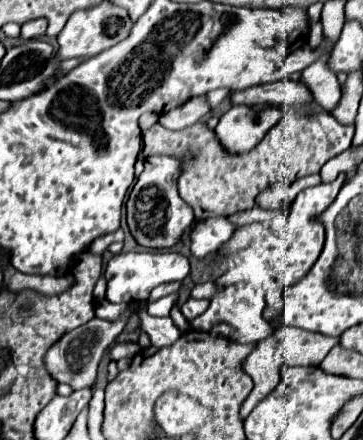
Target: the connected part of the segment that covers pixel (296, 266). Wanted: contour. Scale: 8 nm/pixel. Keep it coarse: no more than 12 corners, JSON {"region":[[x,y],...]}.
{"region":[[345,176],[303,190],[271,234],[239,250],[215,284],[253,280],[263,316],[281,316],[281,292],[323,250],[319,216]]}

